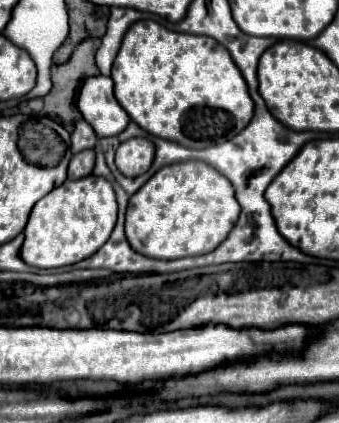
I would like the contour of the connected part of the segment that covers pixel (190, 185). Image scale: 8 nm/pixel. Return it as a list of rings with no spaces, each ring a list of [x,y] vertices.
[[[188,160],[158,170],[134,196],[126,212],[126,238],[138,254],[160,260],[212,252],[236,224],[240,204],[230,180],[200,160]]]

